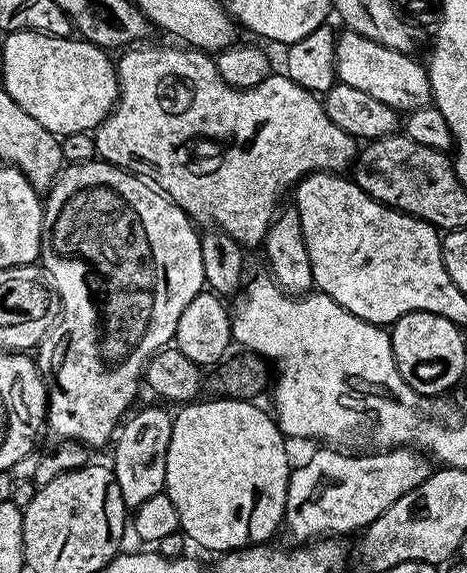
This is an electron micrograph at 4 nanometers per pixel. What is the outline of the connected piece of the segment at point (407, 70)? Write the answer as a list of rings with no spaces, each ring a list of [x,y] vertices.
[[[352,31],[338,32],[336,38],[335,67],[340,84],[359,87],[359,91],[367,91],[367,95],[379,99],[379,103],[387,103],[387,107],[398,111],[422,109],[432,102],[433,92],[426,66],[409,57],[408,52],[400,53],[391,47],[383,47]]]

